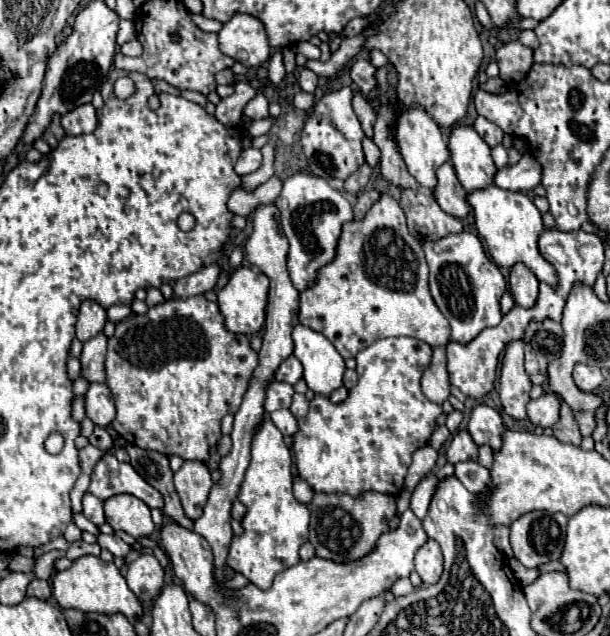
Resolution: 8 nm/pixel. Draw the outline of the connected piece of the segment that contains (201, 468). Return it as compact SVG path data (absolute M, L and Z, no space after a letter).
M185 461L173 481L185 515L195 521L203 513L203 505L207 505L207 497L213 487L209 469L201 461Z

